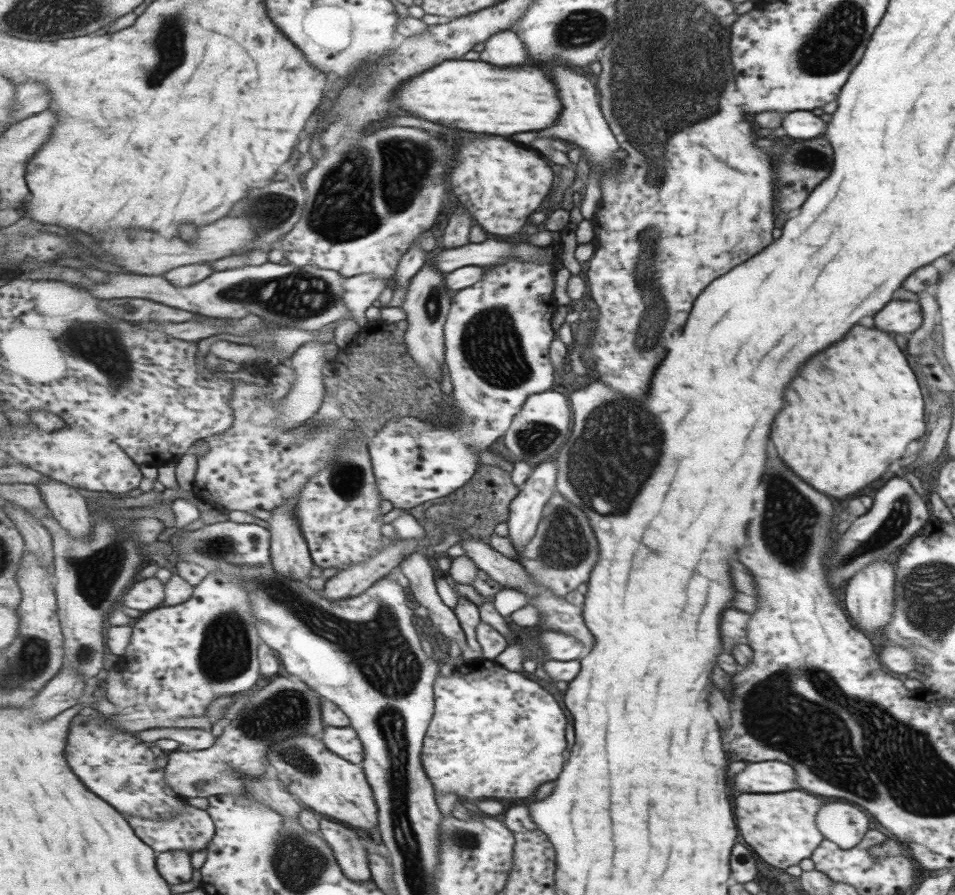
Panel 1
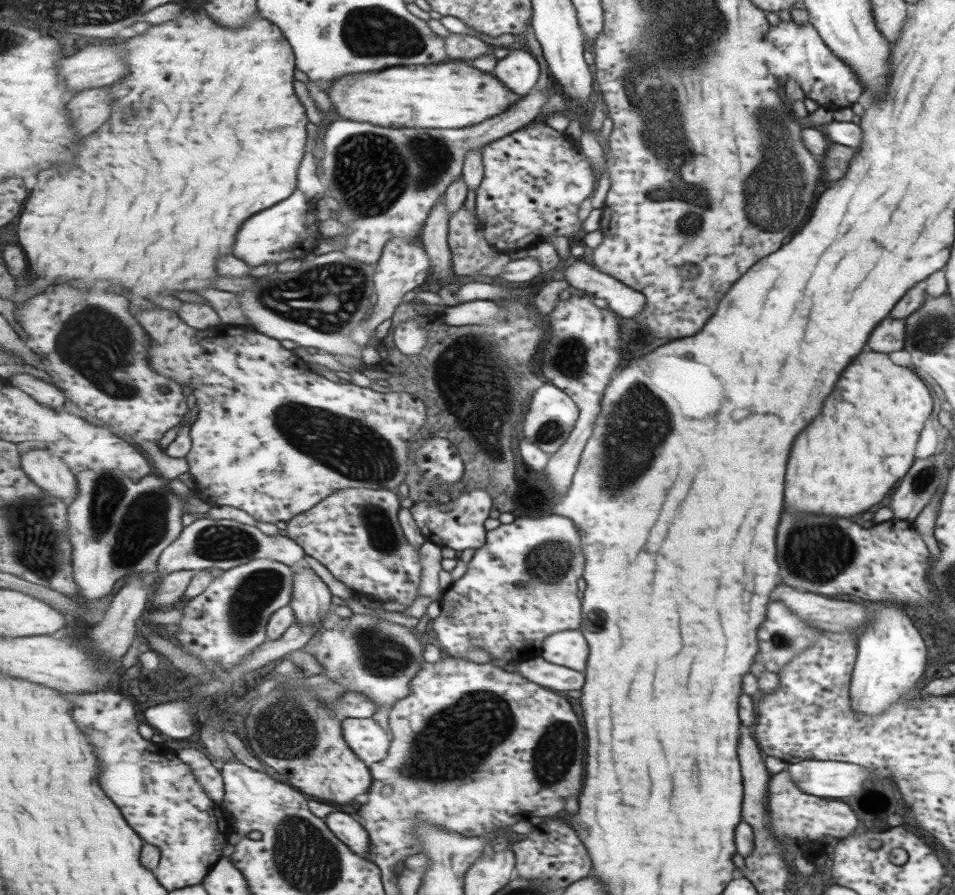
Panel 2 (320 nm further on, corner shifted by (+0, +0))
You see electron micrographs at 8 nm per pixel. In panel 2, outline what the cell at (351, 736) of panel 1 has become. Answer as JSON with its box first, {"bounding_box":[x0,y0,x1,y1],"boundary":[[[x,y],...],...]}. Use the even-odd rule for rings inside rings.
{"bounding_box":[343,718,392,764],"boundary":[[[346,718],[343,720],[343,734],[347,734],[347,744],[363,758],[367,764],[381,762],[392,745],[387,730],[379,726],[373,718]]]}

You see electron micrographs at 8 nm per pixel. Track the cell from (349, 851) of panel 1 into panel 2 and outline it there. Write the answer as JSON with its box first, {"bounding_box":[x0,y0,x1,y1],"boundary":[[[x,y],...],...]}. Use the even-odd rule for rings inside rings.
{"bounding_box":[327,812,369,858],"boundary":[[[333,812],[327,818],[327,824],[331,826],[331,830],[335,830],[335,834],[339,834],[339,838],[343,838],[343,842],[347,842],[347,846],[351,846],[351,850],[367,858],[369,834],[355,818],[345,812]]]}

